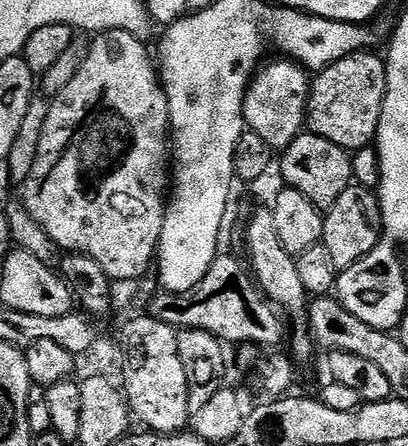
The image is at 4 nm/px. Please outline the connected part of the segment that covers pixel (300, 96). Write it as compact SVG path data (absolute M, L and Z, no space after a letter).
M278 59L280 60L274 61L273 64L265 63L252 77L248 93L244 95L244 123L272 149L283 150L290 142L294 142L294 138L299 136L305 127L310 76L295 60Z

